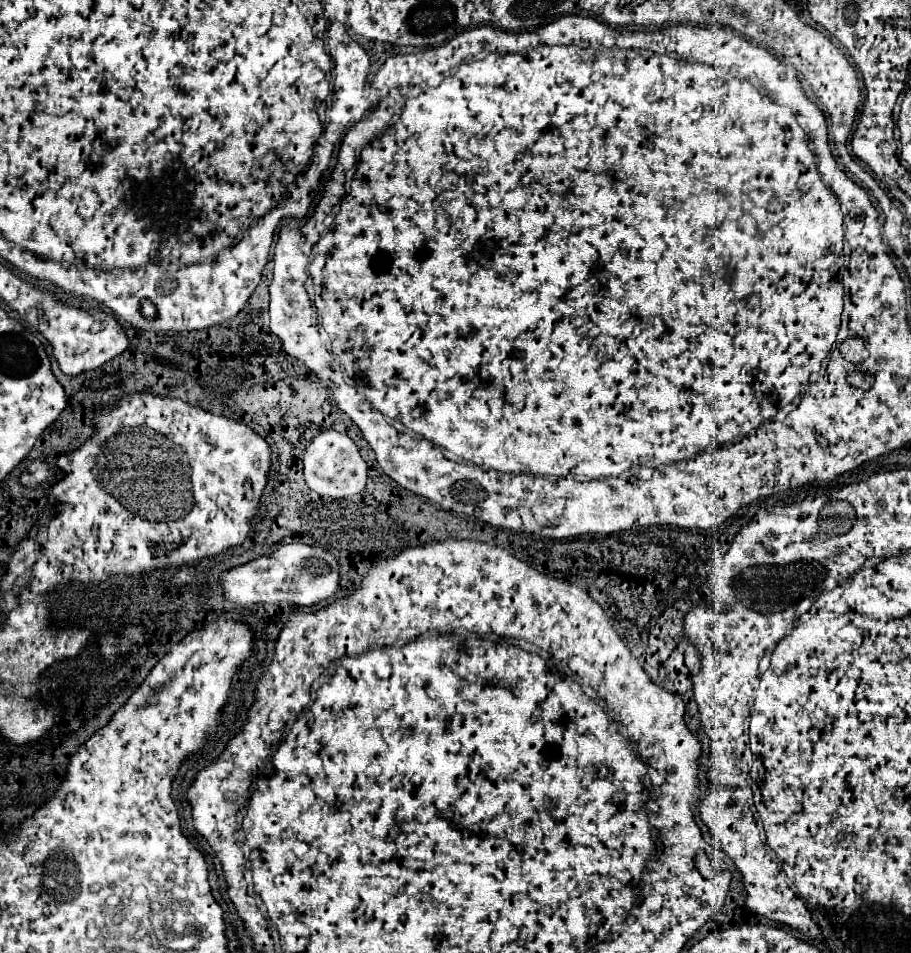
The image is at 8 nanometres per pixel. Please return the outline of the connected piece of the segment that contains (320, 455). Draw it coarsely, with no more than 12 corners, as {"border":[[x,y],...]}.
{"border":[[321,431],[303,453],[311,491],[345,499],[367,465],[345,433]]}

